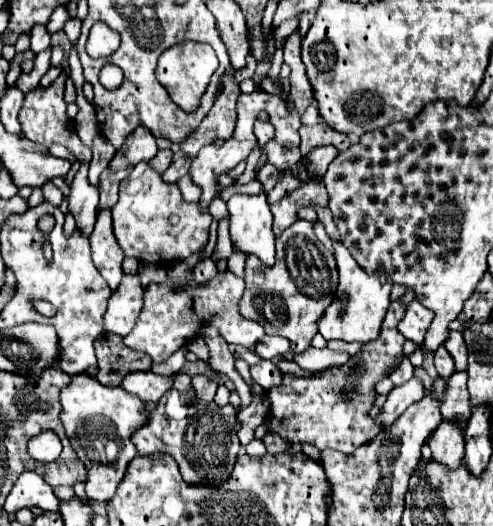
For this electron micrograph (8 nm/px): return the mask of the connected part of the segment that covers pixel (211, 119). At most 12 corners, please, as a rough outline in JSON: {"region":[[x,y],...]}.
{"region":[[223,82],[199,128],[181,142],[183,154],[195,154],[207,142],[229,138],[237,118],[239,84]]}

